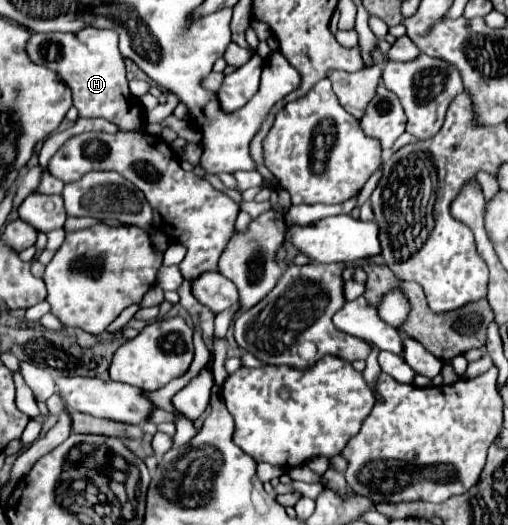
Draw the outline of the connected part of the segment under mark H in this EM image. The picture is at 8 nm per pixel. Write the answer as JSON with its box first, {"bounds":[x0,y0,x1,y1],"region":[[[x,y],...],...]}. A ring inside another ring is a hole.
{"bounds":[28,27,142,131],"region":[[[84,27],[76,33],[34,33],[28,41],[28,55],[38,65],[56,71],[70,85],[80,117],[102,117],[122,131],[132,131],[142,125],[142,107],[128,91],[124,59],[118,51],[118,35],[112,29]]]}

